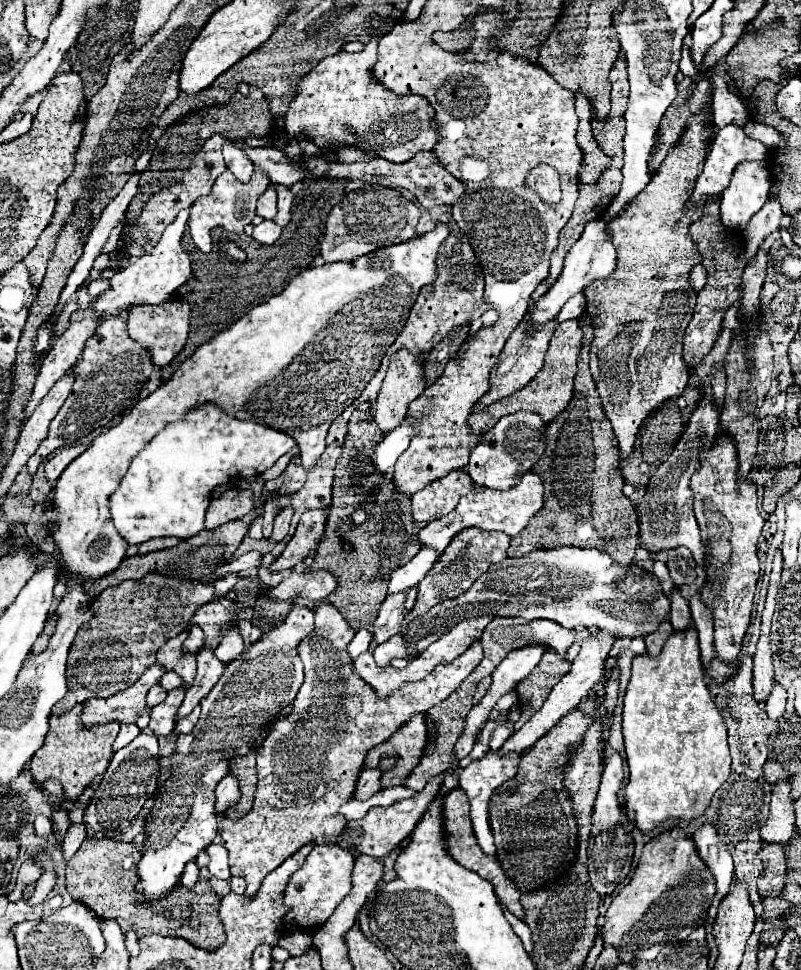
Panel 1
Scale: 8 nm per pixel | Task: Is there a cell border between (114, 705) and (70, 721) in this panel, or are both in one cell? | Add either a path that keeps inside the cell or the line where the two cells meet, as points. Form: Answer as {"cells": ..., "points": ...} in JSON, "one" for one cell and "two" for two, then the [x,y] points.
{"cells":"two","points":[[85,703],[85,709],[83,710],[82,715],[83,726],[91,727],[97,724],[104,724],[113,720],[118,720],[122,723]]}

